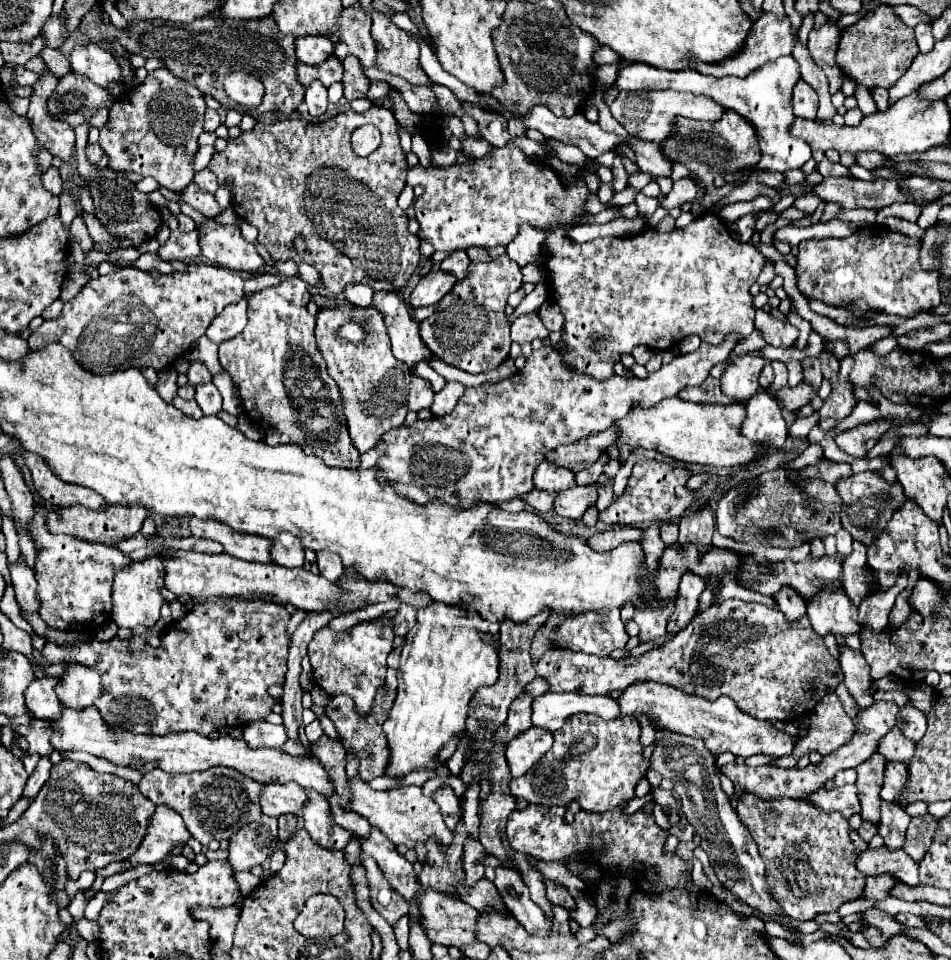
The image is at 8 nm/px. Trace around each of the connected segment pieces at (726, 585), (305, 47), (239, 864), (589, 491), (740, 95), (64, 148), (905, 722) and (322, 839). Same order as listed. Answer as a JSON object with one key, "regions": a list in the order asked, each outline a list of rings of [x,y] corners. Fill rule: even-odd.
{"regions":[[[[727,574],[723,578],[721,590],[719,590],[719,594],[713,597],[712,604],[721,604],[721,602],[727,599],[736,598],[745,602],[762,603],[772,608],[778,608],[777,603],[772,597],[764,596],[758,592],[753,592],[752,590],[747,590],[737,585],[734,579],[729,579],[729,575],[732,574]]],[[[321,34],[301,36],[295,42],[297,58],[303,64],[321,64],[321,62],[325,62],[329,56],[333,56],[333,48],[335,48],[335,44]]],[[[263,816],[261,822],[245,826],[245,830],[239,830],[231,838],[229,864],[233,870],[251,870],[253,866],[269,860],[277,848],[277,818]]],[[[597,484],[591,486],[573,486],[569,490],[561,490],[555,498],[553,510],[569,520],[577,520],[583,516],[583,512],[595,504],[597,500]]],[[[781,56],[777,62],[769,62],[769,66],[761,66],[753,70],[753,74],[745,78],[735,76],[705,76],[697,70],[681,70],[681,72],[669,72],[661,68],[653,68],[641,62],[633,62],[617,72],[615,86],[619,92],[635,92],[635,90],[677,90],[677,92],[691,92],[705,98],[711,98],[713,102],[721,104],[723,108],[731,108],[739,112],[741,116],[749,118],[753,126],[757,126],[759,146],[761,146],[761,168],[769,172],[785,172],[789,168],[801,168],[811,158],[811,148],[801,138],[789,136],[789,126],[793,122],[793,108],[791,108],[791,92],[795,82],[801,78],[799,64],[793,56]]],[[[45,66],[45,70],[39,74],[39,80],[33,84],[27,118],[31,122],[37,142],[43,148],[47,148],[53,156],[59,156],[63,162],[69,162],[75,146],[75,132],[67,122],[53,118],[51,112],[47,110],[49,94],[55,92],[57,84],[59,78],[53,72],[49,72],[49,68]]],[[[903,706],[901,716],[897,716],[897,726],[903,730],[903,734],[911,740],[921,740],[921,736],[927,730],[927,716],[917,710],[915,706]]],[[[307,790],[307,794],[309,794],[309,806],[305,806],[303,810],[305,830],[311,834],[315,842],[333,850],[343,850],[351,840],[351,832],[343,830],[341,826],[337,826],[337,822],[333,822],[327,798],[311,790]]]]}

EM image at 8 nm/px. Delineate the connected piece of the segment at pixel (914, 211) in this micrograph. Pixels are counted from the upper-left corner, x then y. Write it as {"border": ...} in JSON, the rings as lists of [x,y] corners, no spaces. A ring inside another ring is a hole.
{"border":[[[893,204],[893,206],[885,206],[881,208],[881,214],[877,214],[877,224],[883,224],[885,218],[889,216],[897,216],[897,218],[905,218],[909,222],[917,222],[921,210],[915,204]]]}

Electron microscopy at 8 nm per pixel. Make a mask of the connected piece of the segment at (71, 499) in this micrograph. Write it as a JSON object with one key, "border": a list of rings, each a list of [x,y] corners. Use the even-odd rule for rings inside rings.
{"border":[[[25,452],[23,454],[27,460],[27,466],[31,468],[33,474],[33,484],[37,494],[51,502],[53,506],[73,506],[73,504],[81,504],[85,508],[91,510],[105,510],[107,506],[111,506],[109,502],[105,502],[105,498],[101,498],[101,494],[85,488],[85,486],[77,486],[77,484],[69,484],[63,482],[53,468],[45,462],[45,458],[41,458],[39,454],[31,454]]]}

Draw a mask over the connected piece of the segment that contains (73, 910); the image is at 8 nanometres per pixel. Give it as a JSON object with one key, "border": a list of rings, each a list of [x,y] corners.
{"border":[[[79,891],[71,900],[67,908],[69,914],[73,916],[73,920],[75,920],[75,922],[79,922],[81,918],[84,918],[84,910],[88,901],[85,897],[82,896],[84,896],[84,893],[82,891]]]}

